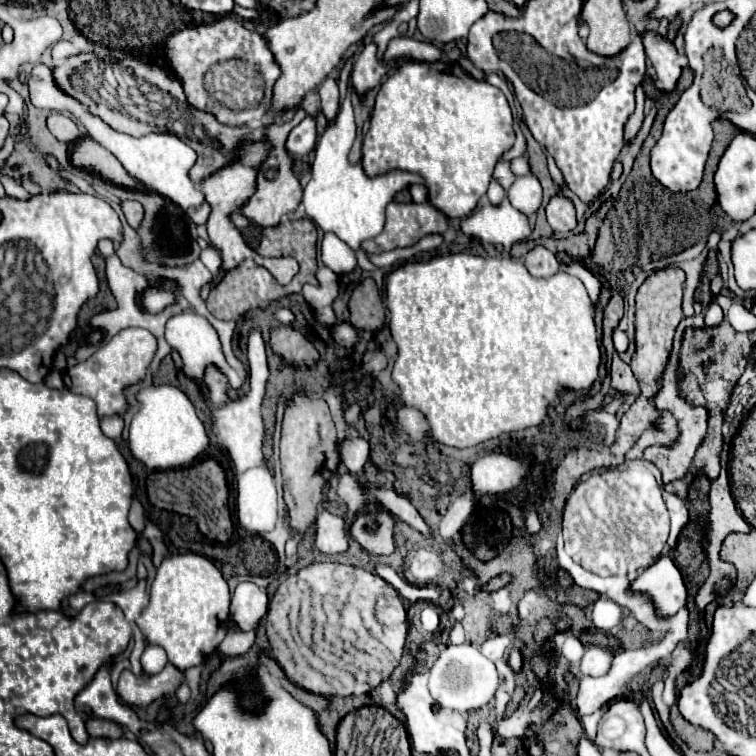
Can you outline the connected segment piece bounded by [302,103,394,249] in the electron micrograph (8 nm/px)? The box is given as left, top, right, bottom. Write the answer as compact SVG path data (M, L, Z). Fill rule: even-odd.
M344 105L344 139L342 141L330 141L330 137L324 133L318 149L316 159L312 163L312 179L304 187L302 203L306 209L306 215L324 231L334 233L340 237L348 247L358 249L360 241L376 237L384 227L384 209L392 201L394 195L386 193L384 181L380 177L366 177L360 165L348 163L348 151L350 145L356 139L356 123L352 115L352 107Z

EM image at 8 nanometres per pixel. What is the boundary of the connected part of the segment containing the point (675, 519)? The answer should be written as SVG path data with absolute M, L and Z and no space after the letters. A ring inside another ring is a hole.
M662 491L664 495L664 501L666 501L666 507L670 511L670 521L672 521L672 529L670 529L670 539L664 547L664 553L668 553L674 545L676 545L676 539L678 539L678 533L682 531L682 527L688 523L688 509L686 509L686 501L680 499L676 493L668 493L668 491Z

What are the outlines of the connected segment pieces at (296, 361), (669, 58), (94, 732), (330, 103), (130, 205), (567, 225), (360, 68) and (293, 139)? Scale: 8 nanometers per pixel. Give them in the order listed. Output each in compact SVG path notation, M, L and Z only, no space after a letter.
M276 329L270 337L270 347L292 367L312 367L318 363L320 353L316 347L296 329Z
M640 31L640 39L648 61L656 71L656 87L660 91L672 91L680 77L678 51L674 43L658 31Z
M90 719L86 723L88 735L90 737L102 737L102 739L120 739L122 737L122 727L114 725L104 719Z
M330 75L320 83L318 87L318 95L320 95L320 107L326 113L326 119L332 121L338 113L338 83L336 79L332 79Z
M124 201L124 203L122 203L122 211L124 211L124 215L126 215L128 225L130 225L132 229L138 229L140 223L142 223L142 219L144 219L144 209L142 209L142 205L140 205L138 201Z
M562 193L554 195L546 205L546 219L550 227L558 233L568 233L576 227L576 207L572 199L564 197Z
M368 41L368 43L364 43L360 55L356 57L354 71L352 71L352 83L354 83L354 89L360 95L366 93L368 89L380 85L380 79L386 73L386 67L380 67L378 65L376 51L378 51L376 43L374 41Z
M306 117L300 125L296 125L286 139L286 153L295 157L307 157L314 149L314 117Z

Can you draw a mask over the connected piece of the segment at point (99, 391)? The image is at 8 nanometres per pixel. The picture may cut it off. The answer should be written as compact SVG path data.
M128 327L114 335L106 345L98 347L98 351L84 363L74 365L64 373L64 383L72 393L90 397L98 407L98 417L118 415L124 417L130 409L126 399L128 387L144 381L146 371L156 355L156 337L148 329Z

